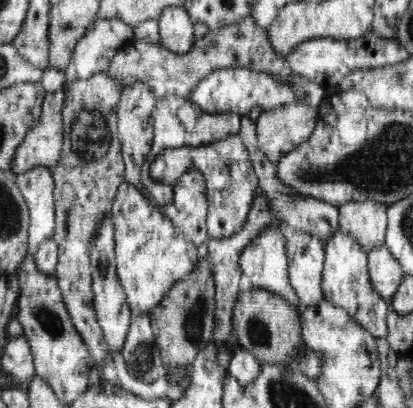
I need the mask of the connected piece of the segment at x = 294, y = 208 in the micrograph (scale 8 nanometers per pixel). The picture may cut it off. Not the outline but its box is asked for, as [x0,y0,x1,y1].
[238,114,340,244]

